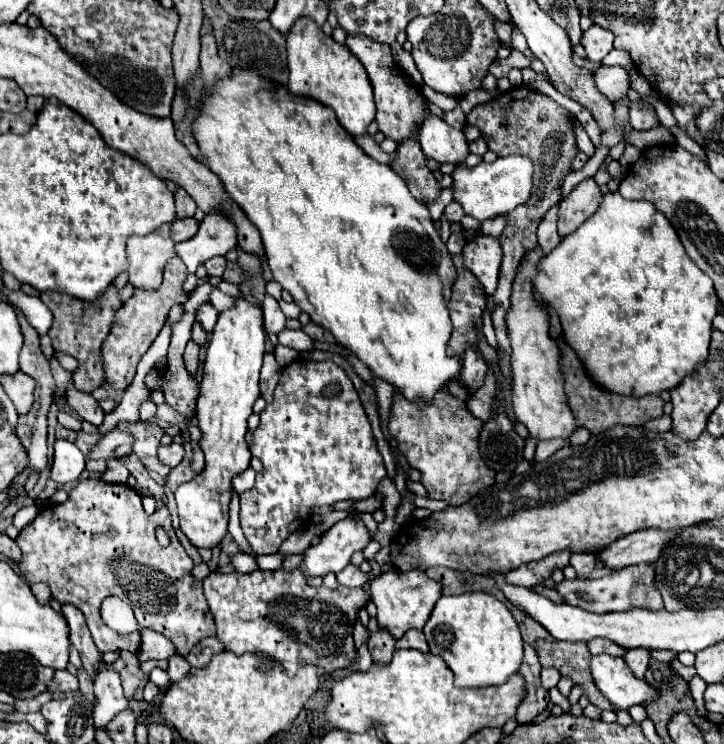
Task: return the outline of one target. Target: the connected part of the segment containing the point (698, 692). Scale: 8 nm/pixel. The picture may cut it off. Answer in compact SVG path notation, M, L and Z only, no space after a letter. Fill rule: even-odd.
M696 675L689 682L689 685L690 685L692 697L695 701L697 713L701 717L705 717L706 716L706 709L705 709L703 695L706 690L707 684L698 675Z

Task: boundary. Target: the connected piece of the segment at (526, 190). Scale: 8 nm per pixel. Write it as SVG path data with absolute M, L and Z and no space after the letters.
M510 155L510 157L498 157L494 163L478 163L476 167L456 167L452 173L454 177L454 201L458 201L464 207L464 213L486 221L502 213L514 211L518 205L526 203L532 195L532 175L534 175L534 163L526 155Z

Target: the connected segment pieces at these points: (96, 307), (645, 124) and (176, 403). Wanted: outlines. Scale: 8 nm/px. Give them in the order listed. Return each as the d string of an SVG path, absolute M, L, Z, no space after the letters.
M110 285L108 291L100 297L100 301L94 301L94 303L74 299L74 297L58 293L58 291L40 293L40 299L46 303L46 307L54 315L54 323L48 331L52 345L54 345L54 351L68 353L68 355L76 357L80 363L78 371L74 373L74 387L78 391L90 393L96 387L104 385L106 373L104 373L104 363L102 363L102 343L112 329L112 323L116 319L116 311L122 307L118 289L114 285Z
M632 101L630 103L630 121L634 129L652 129L658 125L656 113L652 113L654 107L648 105L646 101Z
M172 333L170 351L168 351L168 369L162 377L160 387L164 389L166 403L184 417L196 419L196 399L200 385L194 375L188 373L186 363L182 361L182 349L186 347L190 333Z

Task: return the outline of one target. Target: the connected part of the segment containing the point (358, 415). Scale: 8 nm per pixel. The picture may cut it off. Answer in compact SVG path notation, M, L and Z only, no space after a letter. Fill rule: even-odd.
M300 359L284 367L274 391L274 401L260 413L260 425L252 431L252 437L254 443L250 451L262 461L264 469L256 475L256 485L240 493L240 523L254 555L276 553L290 533L308 523L316 507L332 507L344 499L358 501L376 495L378 483L386 477L386 467L358 393L350 377L334 361Z

